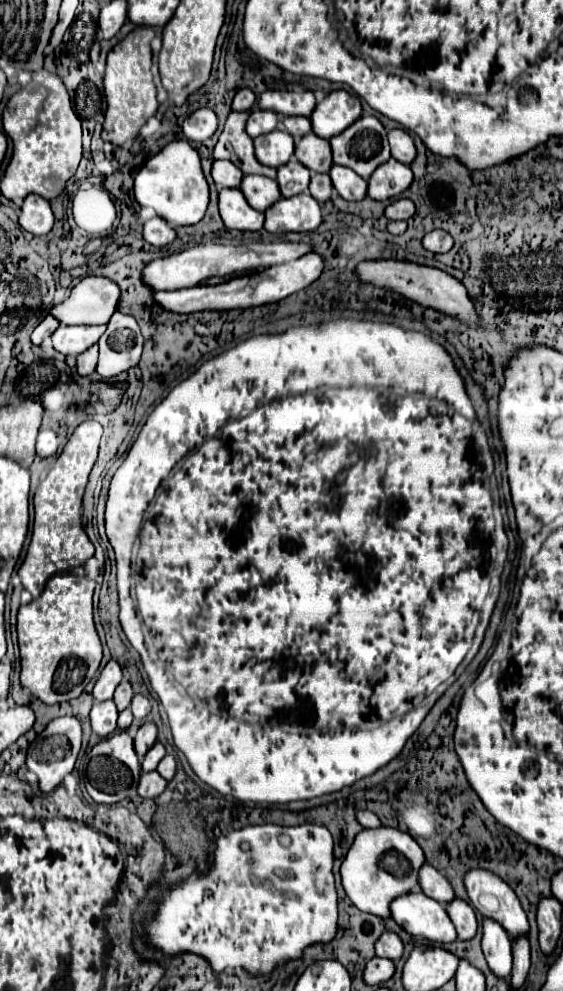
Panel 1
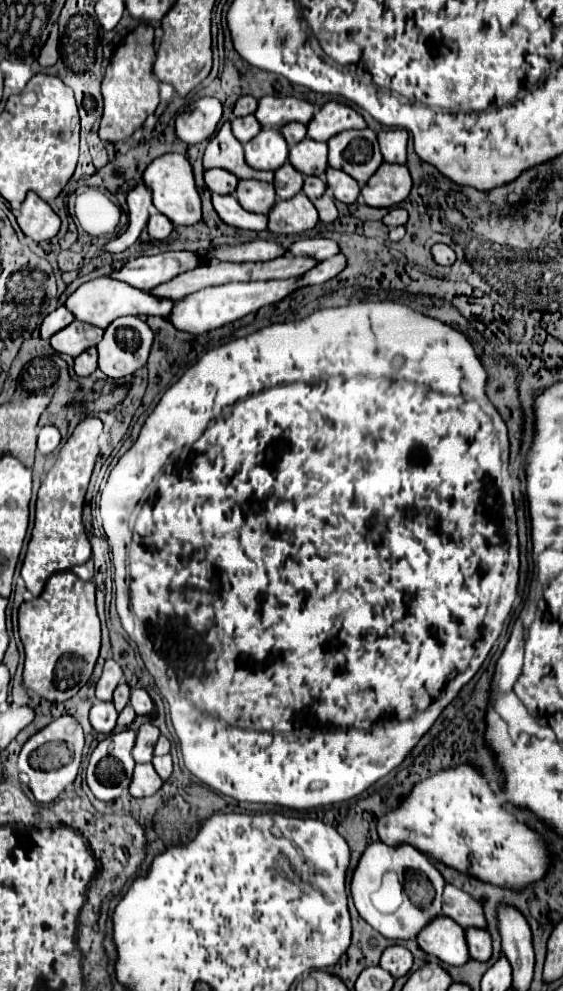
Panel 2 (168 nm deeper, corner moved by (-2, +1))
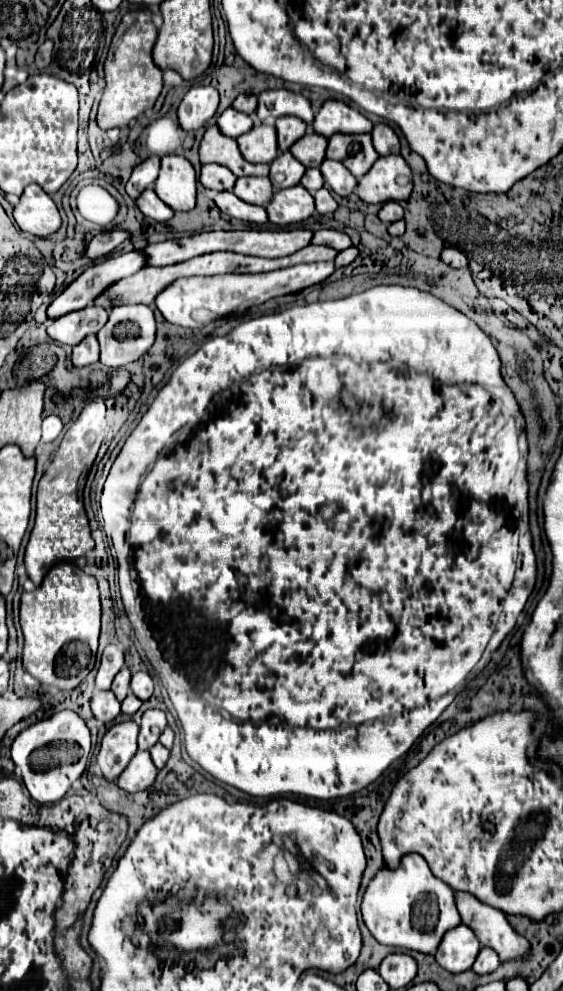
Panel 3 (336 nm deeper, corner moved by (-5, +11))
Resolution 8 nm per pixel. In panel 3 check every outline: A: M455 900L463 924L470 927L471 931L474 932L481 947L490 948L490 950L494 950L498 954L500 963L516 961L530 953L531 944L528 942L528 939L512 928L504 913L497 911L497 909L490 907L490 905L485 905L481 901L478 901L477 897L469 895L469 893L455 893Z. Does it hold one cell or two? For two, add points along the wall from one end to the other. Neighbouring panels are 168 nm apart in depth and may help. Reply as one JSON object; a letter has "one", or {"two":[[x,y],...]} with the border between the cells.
{"A":"one"}

